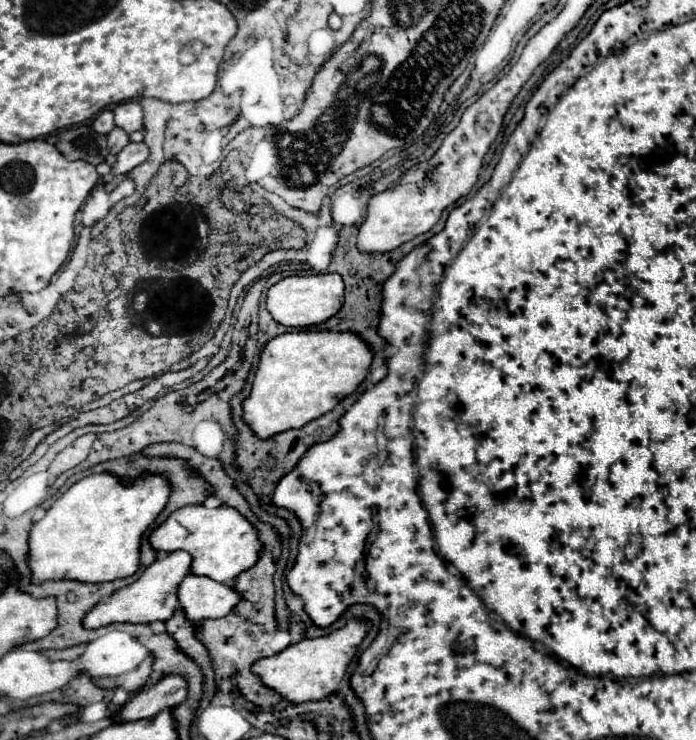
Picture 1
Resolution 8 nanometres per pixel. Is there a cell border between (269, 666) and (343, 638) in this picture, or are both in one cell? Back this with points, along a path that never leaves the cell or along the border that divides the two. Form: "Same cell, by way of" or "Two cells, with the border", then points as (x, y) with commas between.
Same cell, by way of (291, 664)

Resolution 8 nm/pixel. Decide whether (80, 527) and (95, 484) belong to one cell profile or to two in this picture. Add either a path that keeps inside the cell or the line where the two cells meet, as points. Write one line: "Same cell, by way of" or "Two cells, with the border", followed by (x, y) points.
Same cell, by way of (81, 507)

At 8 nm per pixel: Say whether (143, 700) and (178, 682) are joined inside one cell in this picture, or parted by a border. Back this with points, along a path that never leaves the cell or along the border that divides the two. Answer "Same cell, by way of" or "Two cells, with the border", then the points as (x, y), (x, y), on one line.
Same cell, by way of (160, 690)

